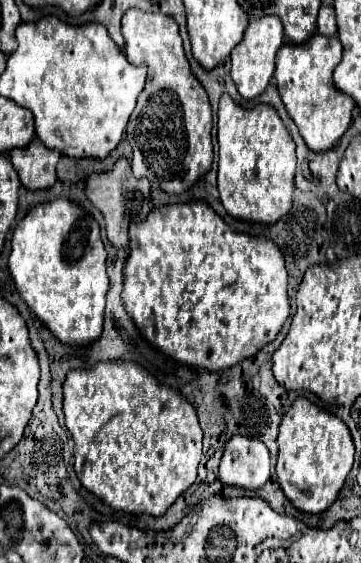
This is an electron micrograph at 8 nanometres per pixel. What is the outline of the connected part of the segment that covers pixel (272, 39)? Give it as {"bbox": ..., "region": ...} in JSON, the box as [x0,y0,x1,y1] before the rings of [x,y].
{"bbox":[231,16,285,100],"region":[[[265,16],[261,20],[249,22],[243,40],[231,52],[231,78],[233,78],[239,94],[245,100],[257,98],[271,82],[273,72],[275,72],[275,54],[281,48],[283,40],[285,40],[283,24],[277,16]]]}

